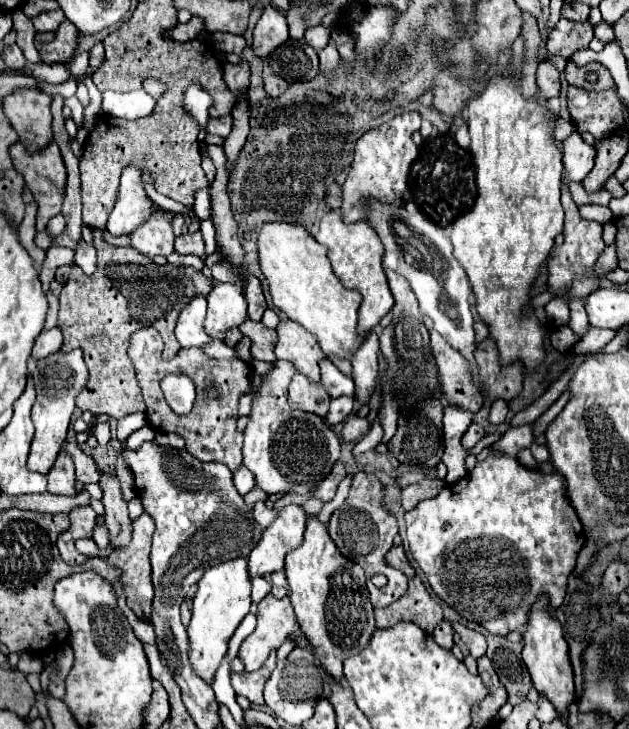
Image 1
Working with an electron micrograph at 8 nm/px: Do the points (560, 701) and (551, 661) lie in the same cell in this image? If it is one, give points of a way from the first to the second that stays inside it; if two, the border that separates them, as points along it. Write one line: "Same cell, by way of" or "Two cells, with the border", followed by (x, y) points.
Same cell, by way of (556, 682)

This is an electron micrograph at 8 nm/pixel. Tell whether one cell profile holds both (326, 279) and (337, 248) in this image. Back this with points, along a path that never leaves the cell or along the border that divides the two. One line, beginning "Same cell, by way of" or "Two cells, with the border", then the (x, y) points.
Two cells, with the border (314, 237), (317, 243), (327, 248), (327, 257), (339, 281), (347, 289), (354, 289), (361, 293), (362, 301), (358, 310), (358, 330), (364, 336)

